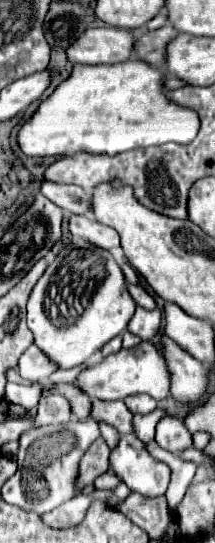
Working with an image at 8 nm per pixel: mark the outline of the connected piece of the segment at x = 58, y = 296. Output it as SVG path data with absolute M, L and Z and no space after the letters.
M94 245L62 251L56 255L52 265L30 293L28 327L34 333L34 343L42 349L42 353L58 369L70 369L88 363L96 351L120 335L134 315L136 303L126 289L126 279L118 263L108 251Z

